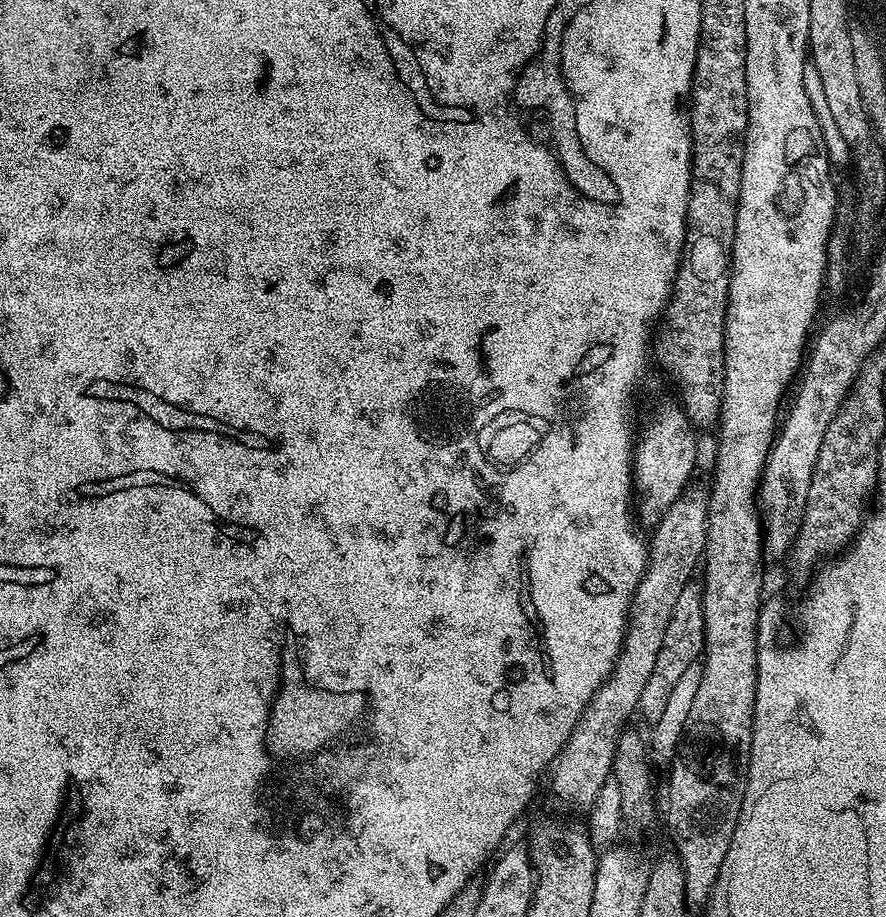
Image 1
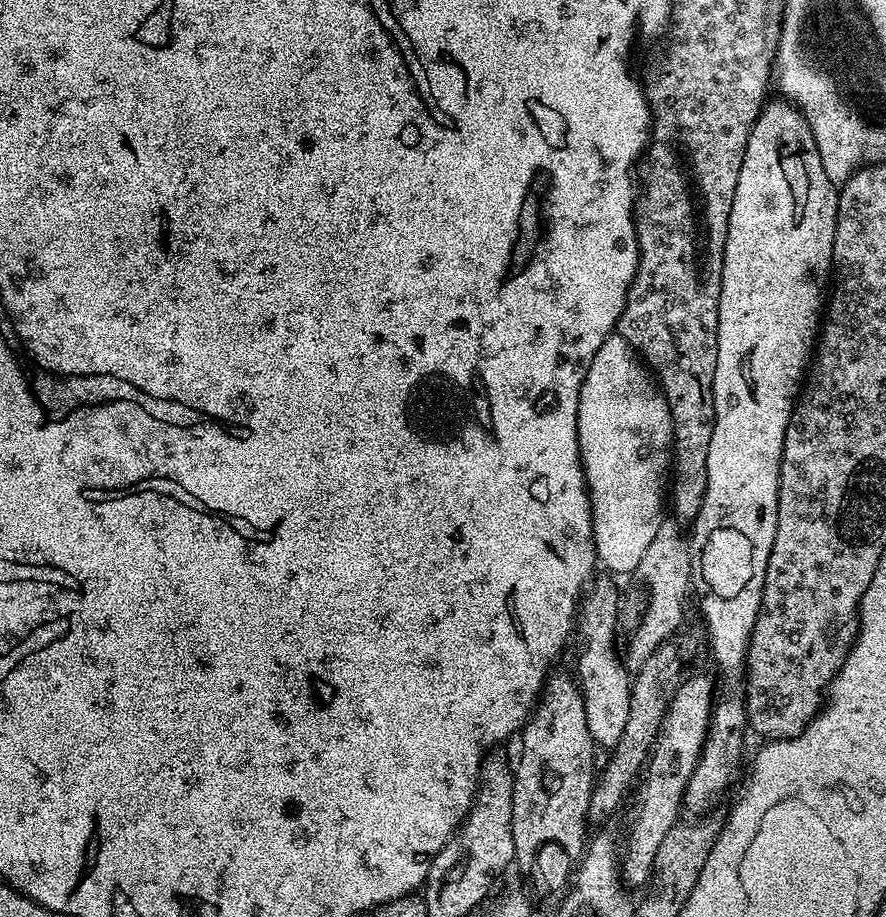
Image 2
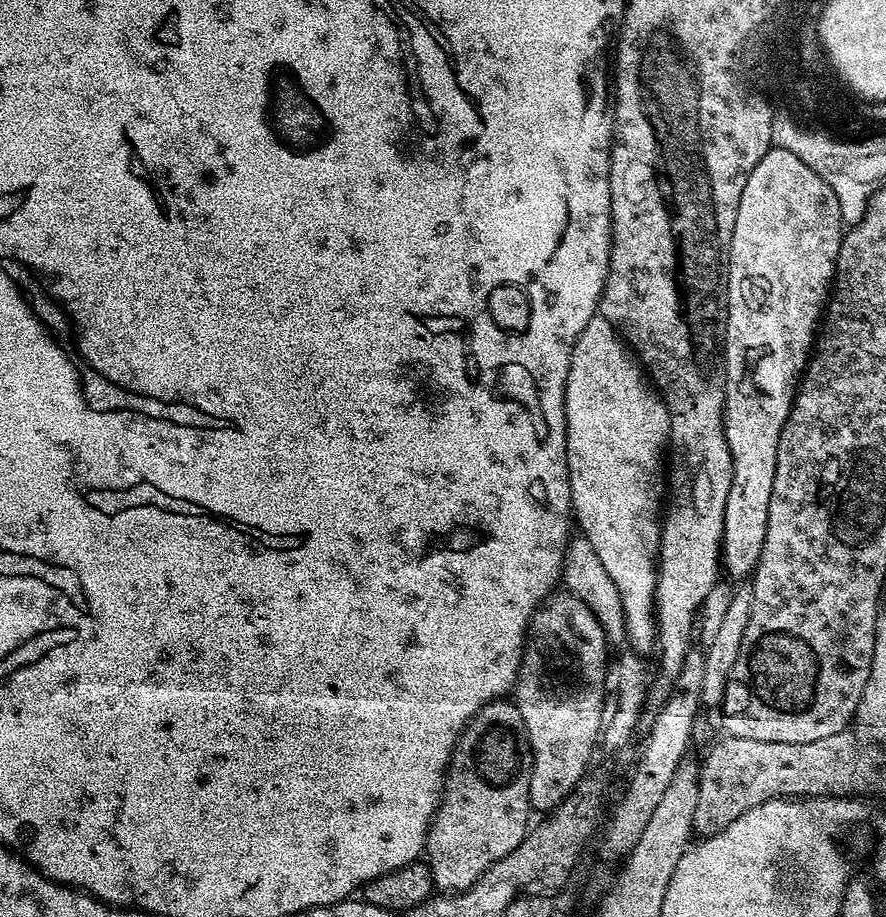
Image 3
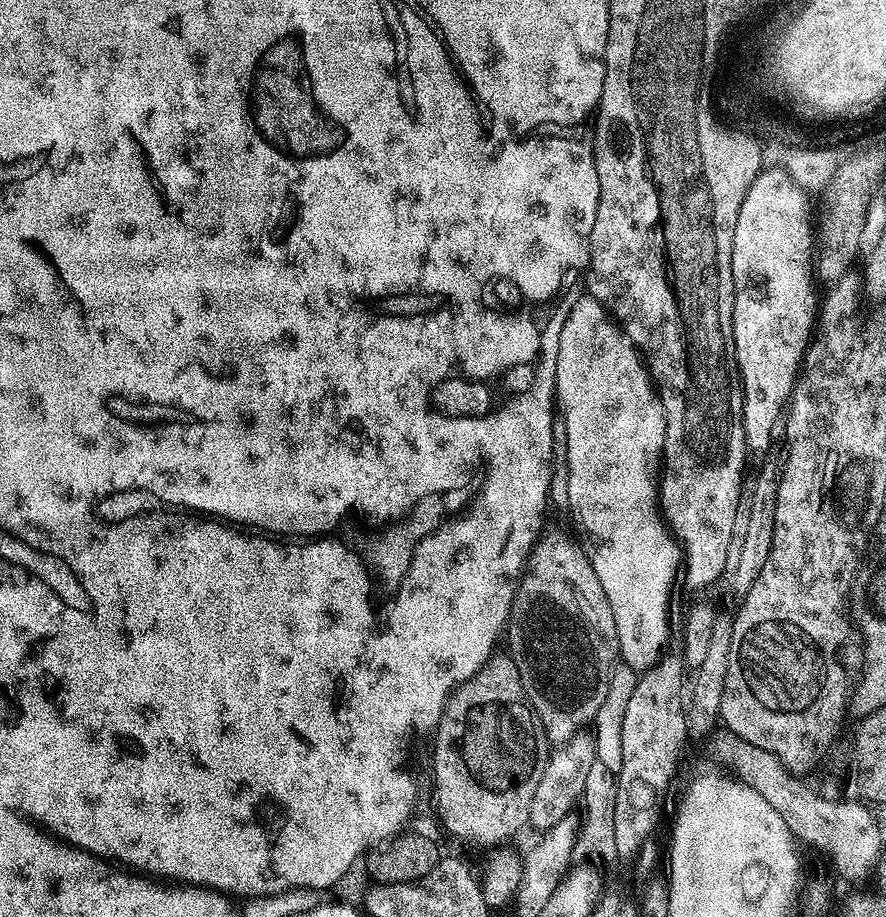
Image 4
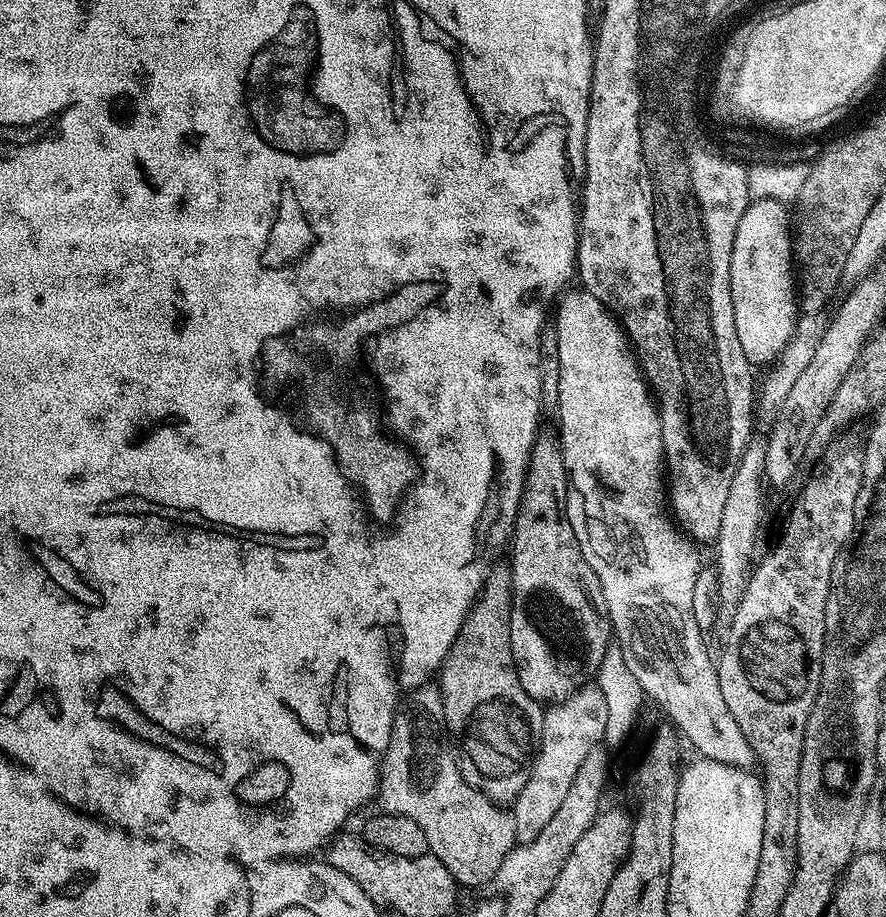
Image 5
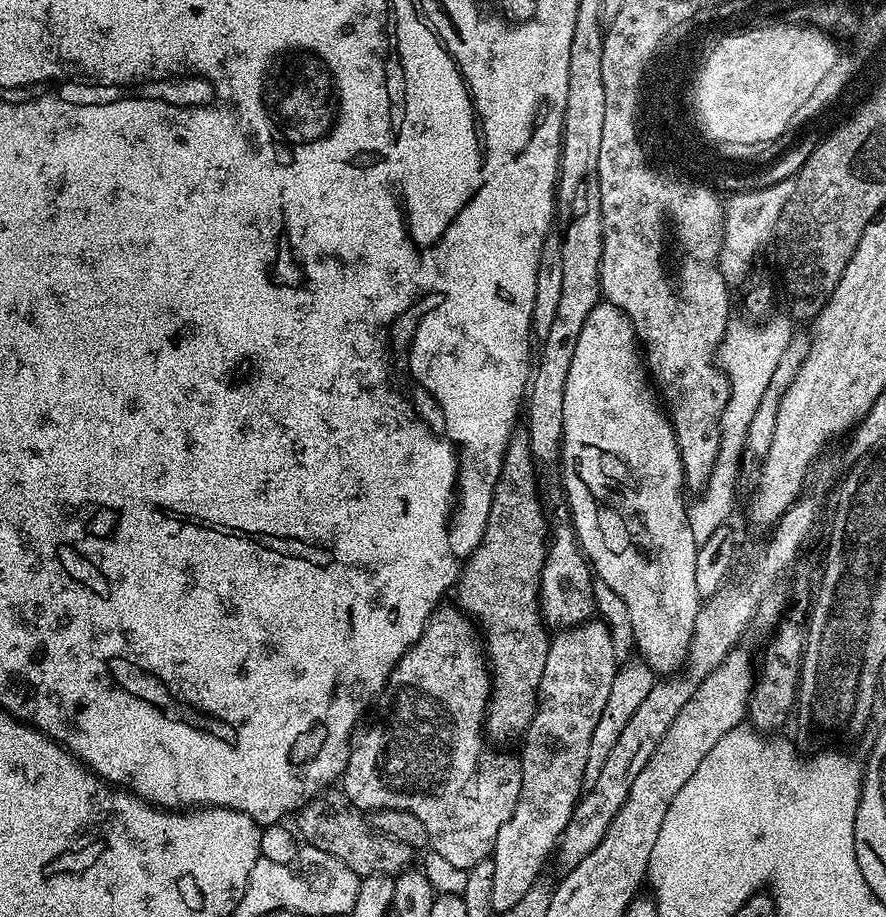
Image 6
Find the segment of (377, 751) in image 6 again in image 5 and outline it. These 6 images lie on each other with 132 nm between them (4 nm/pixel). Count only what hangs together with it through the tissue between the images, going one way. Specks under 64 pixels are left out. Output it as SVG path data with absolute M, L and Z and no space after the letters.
M421 686L411 689L399 701L388 749L378 760L378 801L380 800L381 804L379 807L395 816L405 816L418 822L418 826L422 826L422 834L426 834L429 853L438 857L442 866L450 870L450 874L456 878L457 885L480 888L483 884L496 880L506 854L510 854L513 848L517 847L516 820L507 807L501 806L464 779L457 753L453 745L452 748L448 745L448 740L450 741L450 733L444 719L444 698L439 687Z

